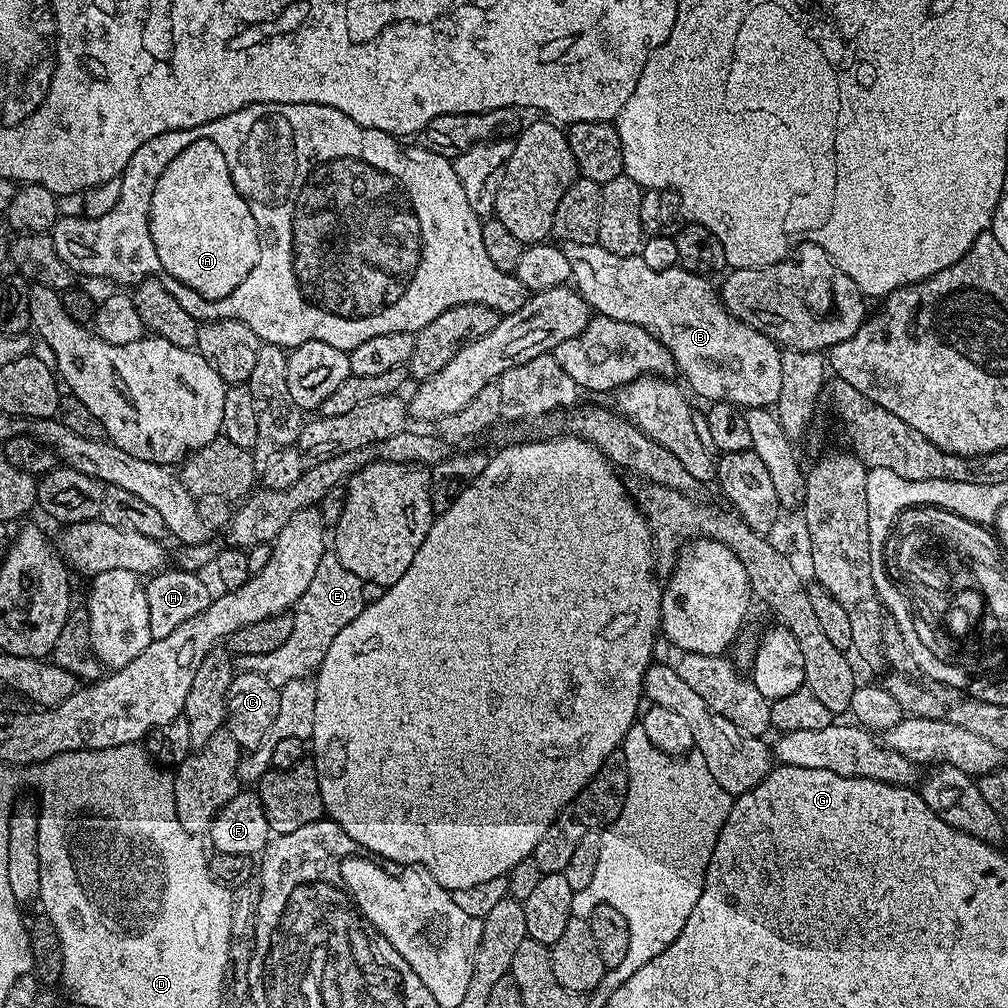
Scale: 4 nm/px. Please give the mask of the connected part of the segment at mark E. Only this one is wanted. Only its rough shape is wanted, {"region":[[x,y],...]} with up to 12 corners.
{"region":[[324,555],[290,638],[240,656],[277,686],[311,677],[364,609],[364,581]]}

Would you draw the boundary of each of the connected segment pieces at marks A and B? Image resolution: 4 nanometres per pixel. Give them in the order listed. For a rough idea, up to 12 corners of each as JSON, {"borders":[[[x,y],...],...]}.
{"borders":[[[214,142],[162,170],[150,238],[207,300],[260,253],[251,206]],[[564,244],[588,307],[664,343],[687,387],[775,405],[781,349],[708,276]]]}

